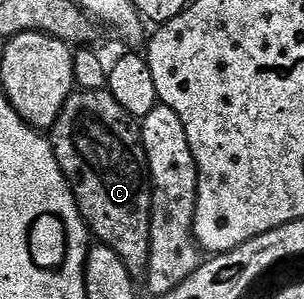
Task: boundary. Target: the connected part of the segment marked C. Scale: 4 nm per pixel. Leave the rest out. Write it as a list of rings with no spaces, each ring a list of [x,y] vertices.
[[[104,89],[101,91],[84,91],[76,90],[67,100],[61,109],[61,113],[57,117],[54,127],[50,128],[49,138],[51,148],[55,150],[55,156],[59,162],[59,168],[63,170],[63,175],[71,185],[71,191],[75,195],[75,206],[83,215],[83,222],[96,235],[98,242],[104,247],[113,249],[113,253],[117,253],[117,257],[121,257],[121,261],[125,265],[125,269],[133,277],[146,276],[147,266],[149,265],[149,253],[151,252],[151,180],[147,173],[147,154],[143,148],[143,136],[140,128],[137,126],[136,120],[132,119],[131,114],[125,109],[121,109],[121,105],[117,105],[117,101],[112,97],[110,91]]]

